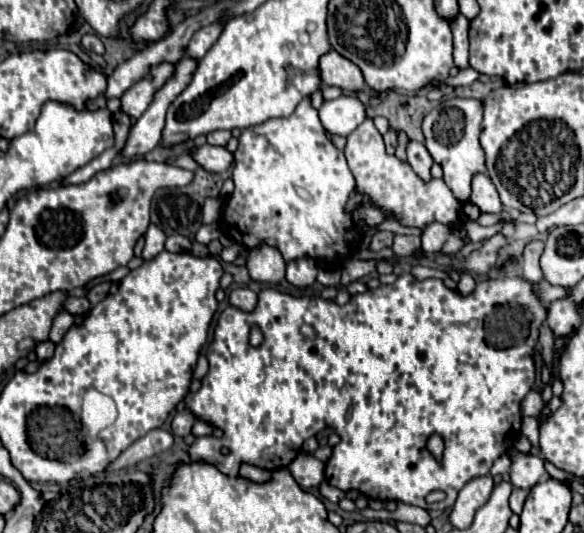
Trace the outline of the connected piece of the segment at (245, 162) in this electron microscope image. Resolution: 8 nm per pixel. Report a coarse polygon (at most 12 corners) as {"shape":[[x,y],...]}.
{"shape":[[310,96],[242,130],[222,228],[286,262],[356,252],[354,176]]}

